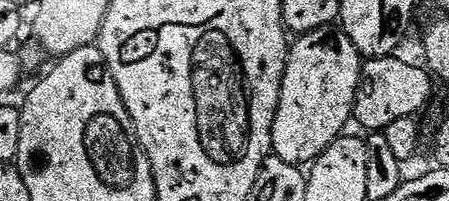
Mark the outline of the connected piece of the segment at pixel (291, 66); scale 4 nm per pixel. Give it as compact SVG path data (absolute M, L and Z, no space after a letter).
M335 26L319 27L317 31L310 31L307 35L299 36L291 44L288 64L284 70L284 80L272 130L272 154L290 165L303 168L305 165L315 163L316 158L335 139L341 138L346 131L344 126L353 122L361 66L362 56L358 53L354 41L350 41L350 37L346 37L346 33L342 29L337 29Z

